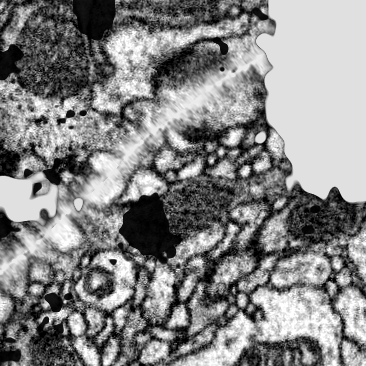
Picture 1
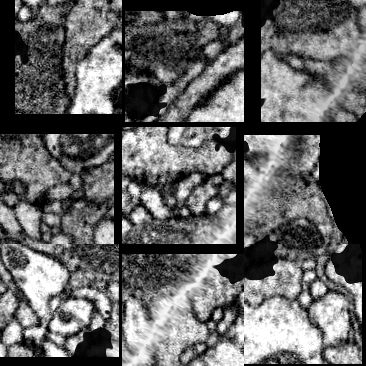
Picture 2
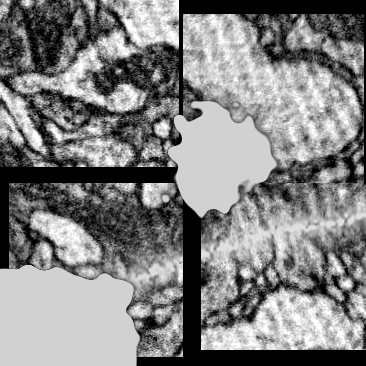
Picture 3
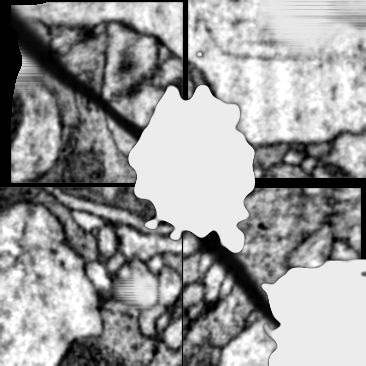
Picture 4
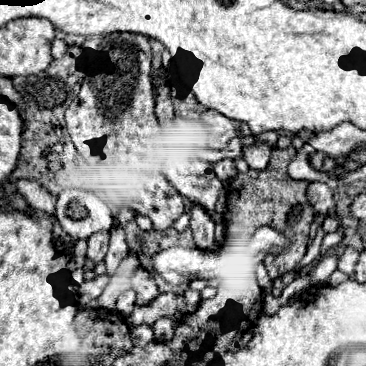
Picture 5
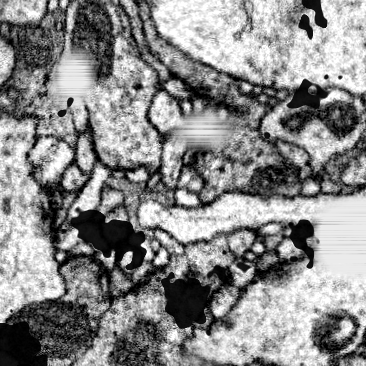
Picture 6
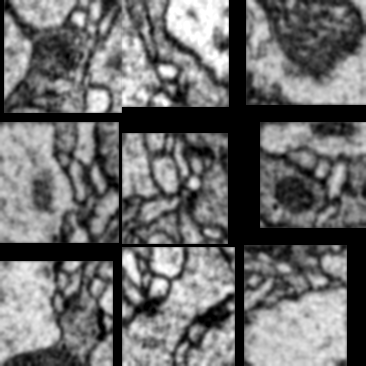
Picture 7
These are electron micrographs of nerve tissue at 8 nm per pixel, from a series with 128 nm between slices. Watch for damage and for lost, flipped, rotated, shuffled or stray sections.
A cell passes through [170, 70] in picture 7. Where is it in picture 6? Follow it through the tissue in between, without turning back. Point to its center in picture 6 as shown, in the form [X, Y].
[176, 87]

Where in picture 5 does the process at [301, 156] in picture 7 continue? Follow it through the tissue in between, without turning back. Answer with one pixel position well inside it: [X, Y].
[320, 195]

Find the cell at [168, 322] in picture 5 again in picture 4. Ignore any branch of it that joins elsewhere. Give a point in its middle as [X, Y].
[176, 334]

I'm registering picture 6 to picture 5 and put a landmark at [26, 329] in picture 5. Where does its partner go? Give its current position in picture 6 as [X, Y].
[10, 276]

